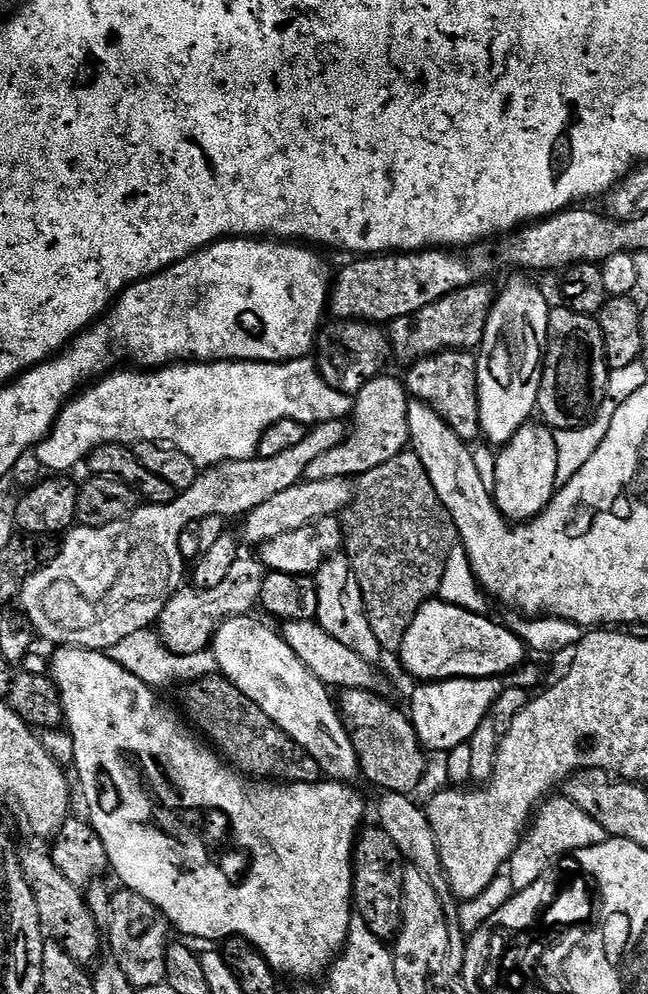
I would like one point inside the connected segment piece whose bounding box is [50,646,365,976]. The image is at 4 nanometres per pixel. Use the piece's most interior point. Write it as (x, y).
(221, 854)

